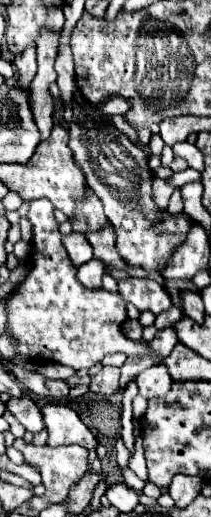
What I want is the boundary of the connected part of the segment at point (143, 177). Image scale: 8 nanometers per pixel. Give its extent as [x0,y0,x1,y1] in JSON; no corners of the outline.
[69,120,195,272]

